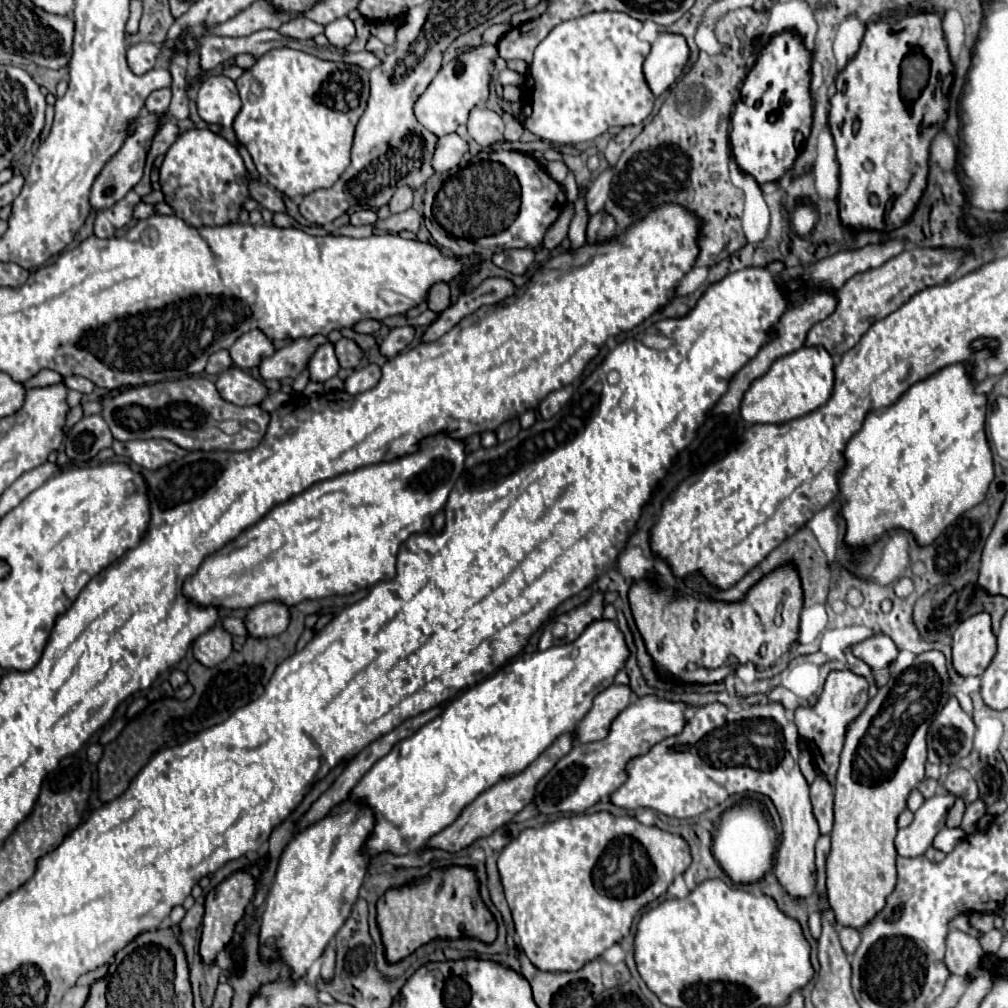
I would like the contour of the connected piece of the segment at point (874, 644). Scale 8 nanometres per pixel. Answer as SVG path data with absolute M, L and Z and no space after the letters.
M877 634L877 636L867 638L859 646L855 646L853 654L857 658L861 658L865 664L869 664L869 668L873 670L875 686L881 688L889 682L889 676L891 676L889 666L897 660L899 650L897 650L897 646L893 644L893 640L889 636Z

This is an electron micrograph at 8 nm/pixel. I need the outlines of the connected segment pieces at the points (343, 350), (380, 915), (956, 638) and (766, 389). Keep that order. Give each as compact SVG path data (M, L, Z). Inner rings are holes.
M341 338L339 342L335 342L335 352L341 368L357 368L359 358L363 356L363 350L353 340L347 340L347 338Z
M443 868L431 872L429 878L419 880L409 888L389 890L377 902L377 924L385 958L389 964L397 964L419 946L441 938L459 940L473 938L485 944L493 944L497 938L497 924L489 910L483 906L477 890L475 874L469 868Z
M981 612L963 620L953 634L953 668L959 676L981 676L995 656L991 618Z
M799 348L791 356L775 360L761 378L753 380L743 394L739 414L749 424L785 424L823 406L833 388L833 358L825 348Z

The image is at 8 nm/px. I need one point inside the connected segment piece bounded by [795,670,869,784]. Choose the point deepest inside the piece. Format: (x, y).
(823, 727)

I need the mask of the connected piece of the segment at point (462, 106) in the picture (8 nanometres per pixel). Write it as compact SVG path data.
M481 44L461 52L455 60L447 62L439 74L433 78L425 94L415 102L417 120L437 136L447 136L455 132L457 126L467 124L473 108L483 106L489 98L491 82L495 78L495 60L499 58L495 44Z

